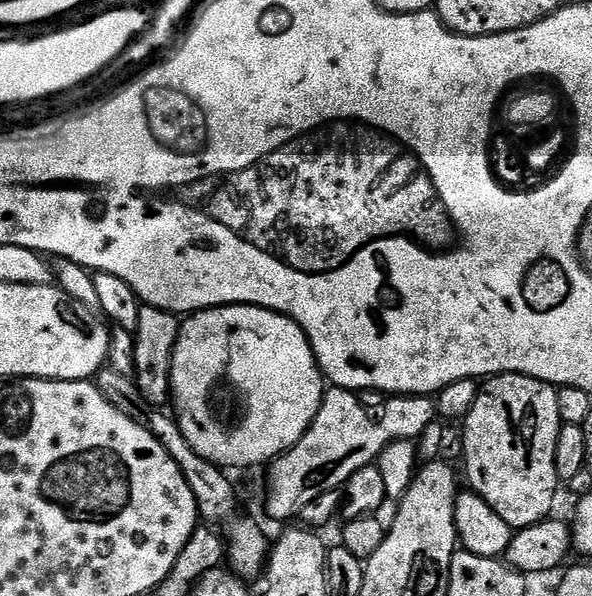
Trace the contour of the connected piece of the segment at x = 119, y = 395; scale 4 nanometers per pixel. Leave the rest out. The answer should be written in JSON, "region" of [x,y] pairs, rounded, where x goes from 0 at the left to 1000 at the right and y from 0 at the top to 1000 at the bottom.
{"region":[[[174,614],[162,626],[162,643],[169,661],[176,661],[176,668],[182,668],[182,674],[189,674],[189,681],[196,681],[196,688],[203,688],[203,695],[216,695],[216,701],[223,701],[223,708],[243,715],[243,721],[255,725],[274,743],[277,755],[284,755],[284,762],[297,775],[304,795],[311,795],[324,829],[331,836],[340,871],[361,883],[382,879],[378,911],[387,951],[399,965],[410,970],[441,968],[453,945],[453,928],[459,913],[454,904],[449,908],[449,899],[432,874],[421,872],[416,866],[395,866],[402,859],[402,826],[395,820],[394,809],[382,800],[387,797],[367,779],[338,768],[338,762],[331,762],[331,755],[324,755],[324,748],[318,748],[318,738],[311,735],[292,696],[280,693],[279,698],[272,683],[252,678],[233,659],[233,646],[225,636],[199,628],[189,616]]]}

